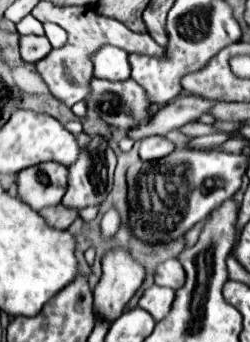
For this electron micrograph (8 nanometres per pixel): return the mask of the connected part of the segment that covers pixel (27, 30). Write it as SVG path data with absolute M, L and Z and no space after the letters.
M24 16L18 24L16 24L20 34L36 34L36 36L44 36L44 28L42 24L34 18L34 16Z

